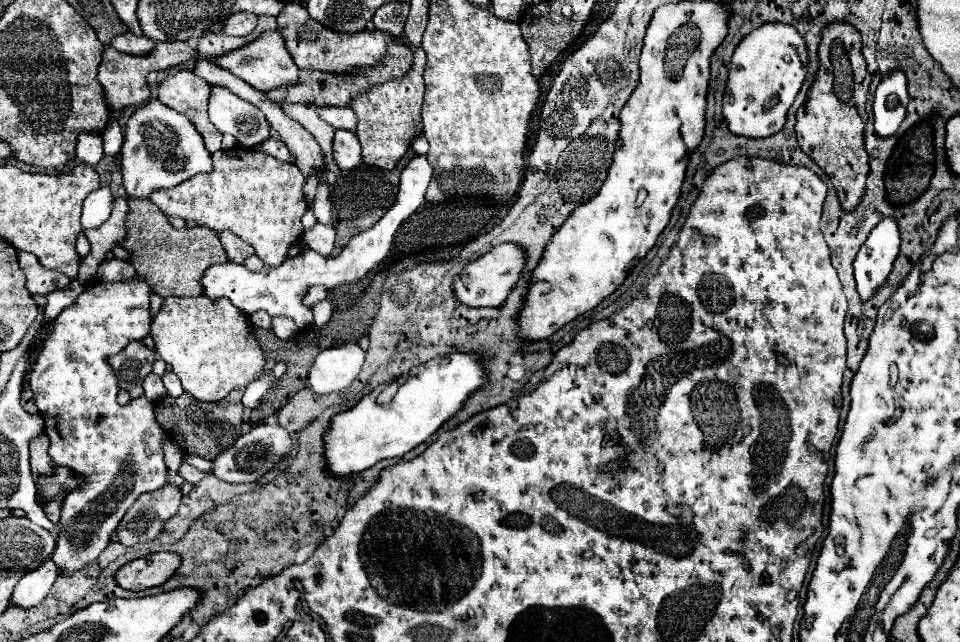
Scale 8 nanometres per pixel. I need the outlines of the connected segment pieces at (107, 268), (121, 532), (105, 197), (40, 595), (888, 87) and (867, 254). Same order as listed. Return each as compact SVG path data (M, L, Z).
M114 260L114 262L102 262L98 268L98 278L104 282L120 282L130 280L134 276L134 266L126 260Z
M172 484L142 494L140 500L136 500L136 504L132 504L132 508L120 520L116 528L116 540L128 548L138 542L154 540L162 532L166 524L164 520L178 512L180 500L182 492Z
M108 188L94 190L86 200L82 208L82 230L98 228L112 212L112 194Z
M46 560L40 568L36 568L34 572L28 572L24 578L20 578L20 582L14 586L10 606L28 610L28 608L42 604L42 600L46 598L46 594L52 588L52 584L56 582L56 578L58 578L56 564L52 564L52 560Z
M896 68L876 88L874 94L874 130L878 136L892 136L906 116L908 104L908 78Z
M886 216L872 228L854 260L854 276L862 300L870 300L884 284L900 250L900 228L894 216Z

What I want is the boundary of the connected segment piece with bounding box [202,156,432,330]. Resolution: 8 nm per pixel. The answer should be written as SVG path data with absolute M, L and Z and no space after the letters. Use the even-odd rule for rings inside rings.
M414 156L400 174L400 190L398 190L396 204L370 230L354 236L344 246L340 256L324 258L312 250L306 250L294 258L288 258L278 268L264 266L260 272L250 272L242 264L232 264L232 262L216 264L216 266L208 268L208 272L202 278L204 294L210 298L224 296L224 298L232 300L232 304L236 304L246 314L252 314L256 310L266 310L270 316L286 316L286 318L294 320L294 324L300 330L310 326L314 322L314 314L312 314L310 306L302 304L308 288L314 284L340 286L340 284L356 282L356 280L364 278L372 268L376 268L390 254L394 236L396 236L398 228L402 226L402 222L408 220L418 210L418 206L424 202L424 192L430 182L430 176L432 176L432 166L428 164L426 156Z

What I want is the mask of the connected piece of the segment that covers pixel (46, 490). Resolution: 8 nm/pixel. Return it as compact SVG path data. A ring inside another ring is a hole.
M58 466L56 474L52 478L44 478L44 480L38 482L38 494L42 494L42 496L48 498L48 502L44 506L44 512L46 512L46 516L48 516L50 522L56 524L58 514L60 514L58 506L62 504L64 496L70 490L74 490L78 484L80 482L74 478L74 472L68 470L68 468L64 468L64 466Z

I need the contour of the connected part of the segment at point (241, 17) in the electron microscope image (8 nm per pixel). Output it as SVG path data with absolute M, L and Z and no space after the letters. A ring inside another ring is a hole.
M236 12L236 14L232 14L232 16L226 18L224 32L230 34L230 36L246 36L248 32L252 32L256 28L256 20L258 20L256 14Z

